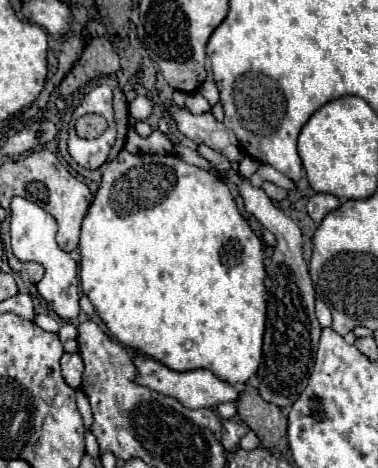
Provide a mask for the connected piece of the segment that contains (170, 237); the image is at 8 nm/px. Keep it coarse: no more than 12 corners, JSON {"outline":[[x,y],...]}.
{"outline":[[121,152],[81,290],[175,372],[247,382],[263,244],[211,172]]}

